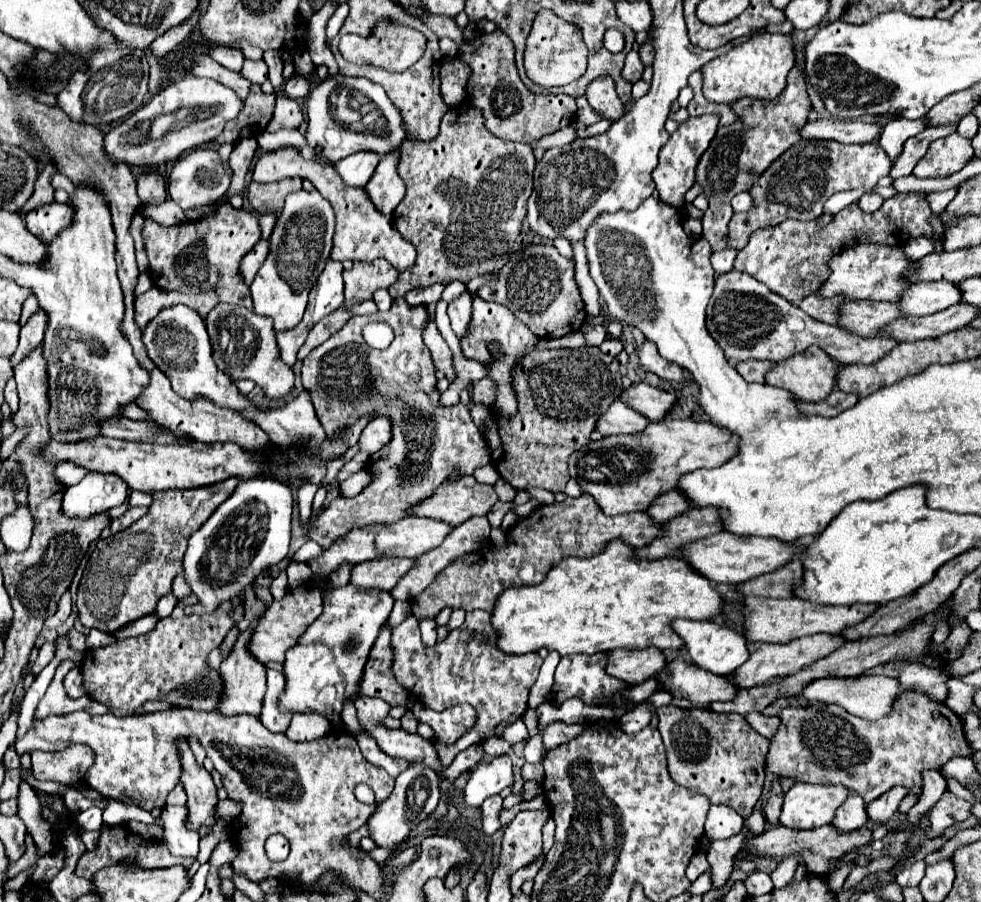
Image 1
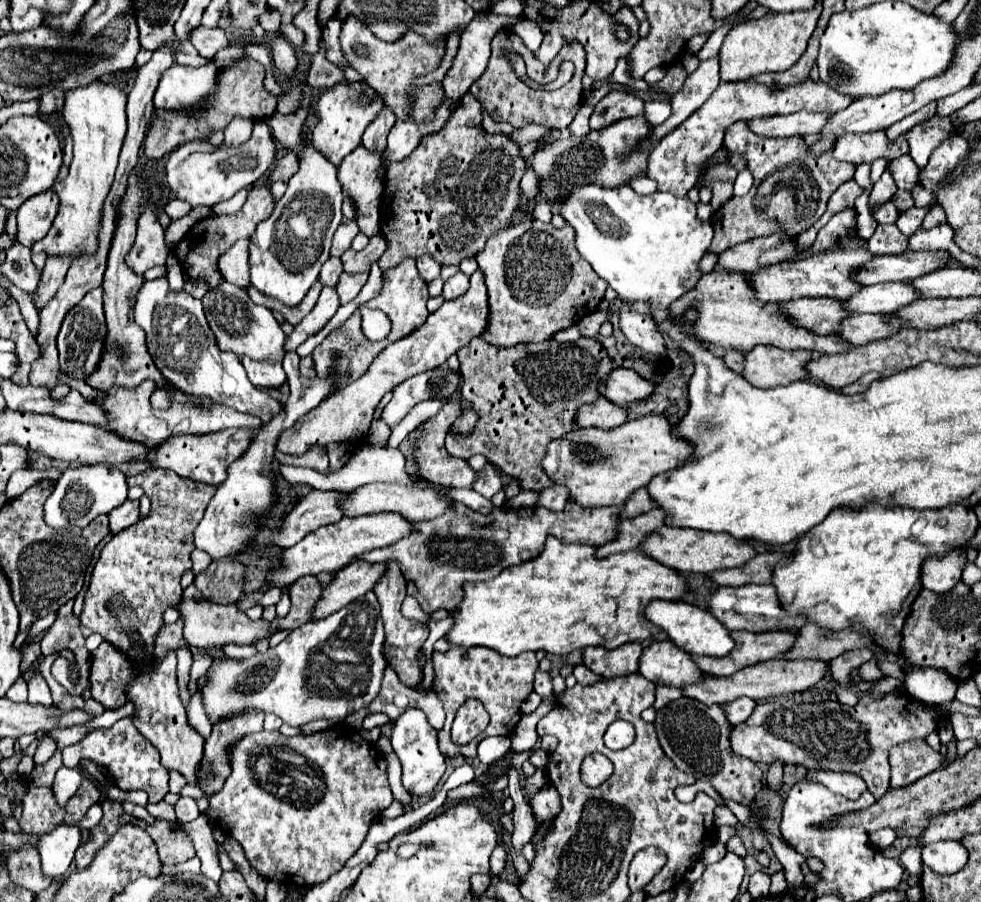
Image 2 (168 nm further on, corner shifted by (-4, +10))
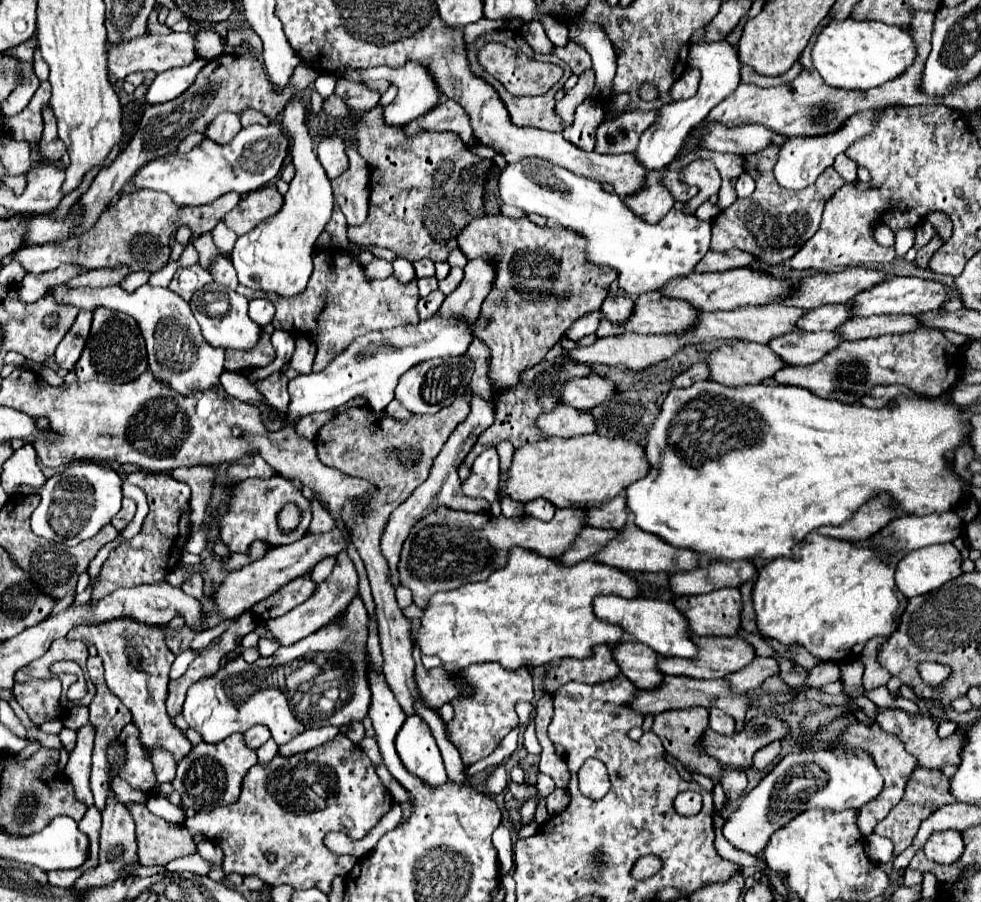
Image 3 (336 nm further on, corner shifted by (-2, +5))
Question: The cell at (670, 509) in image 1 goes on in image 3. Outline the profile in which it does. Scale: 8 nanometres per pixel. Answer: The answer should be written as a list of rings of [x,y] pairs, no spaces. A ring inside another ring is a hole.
[[[615,496],[611,502],[603,506],[585,508],[585,524],[593,528],[619,530],[625,526],[627,506],[623,506],[623,496]]]

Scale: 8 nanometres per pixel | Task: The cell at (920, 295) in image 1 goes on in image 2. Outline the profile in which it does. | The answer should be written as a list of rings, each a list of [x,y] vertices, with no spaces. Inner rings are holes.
[[[891,281],[863,287],[859,293],[845,301],[845,307],[853,313],[895,313],[921,299],[917,287],[909,281]]]

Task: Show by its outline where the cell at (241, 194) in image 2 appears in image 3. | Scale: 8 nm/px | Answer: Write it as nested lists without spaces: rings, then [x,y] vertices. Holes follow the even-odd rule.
[[[153,190],[123,194],[119,200],[111,202],[107,210],[101,212],[101,216],[91,226],[91,230],[83,232],[81,236],[69,238],[59,244],[37,246],[35,250],[19,250],[15,258],[31,274],[55,270],[59,264],[75,264],[87,270],[127,266],[131,272],[143,270],[153,274],[153,272],[159,272],[169,262],[169,252],[171,252],[169,240],[181,226],[191,228],[189,242],[193,244],[195,238],[199,238],[205,232],[211,232],[217,226],[217,222],[229,210],[233,210],[233,206],[237,206],[239,200],[241,200],[239,194],[223,194],[211,204],[179,208],[177,204],[173,204],[171,198],[167,198],[167,194],[159,194]]]

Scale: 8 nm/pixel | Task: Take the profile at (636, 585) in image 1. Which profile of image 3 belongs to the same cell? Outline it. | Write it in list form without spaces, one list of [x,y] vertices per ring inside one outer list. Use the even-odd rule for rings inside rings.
[[[511,548],[509,554],[507,554],[507,564],[503,568],[495,570],[487,580],[469,582],[469,584],[463,584],[463,586],[459,586],[455,590],[433,594],[429,598],[427,606],[423,608],[423,616],[419,618],[419,622],[421,622],[419,630],[411,630],[411,636],[413,636],[415,644],[419,646],[421,654],[439,656],[443,664],[453,664],[457,668],[467,668],[471,664],[481,664],[481,662],[497,662],[497,664],[501,664],[507,670],[517,670],[521,666],[527,666],[527,668],[545,666],[547,662],[559,660],[559,658],[587,658],[587,656],[591,656],[591,648],[593,646],[597,646],[597,644],[613,646],[623,636],[623,630],[619,630],[619,626],[607,626],[605,622],[599,622],[595,618],[595,614],[591,614],[591,598],[595,598],[595,594],[615,594],[615,596],[623,596],[623,598],[633,598],[633,596],[639,596],[639,588],[637,588],[637,582],[629,574],[625,574],[621,570],[615,570],[611,566],[603,566],[603,564],[599,564],[595,560],[583,560],[583,562],[579,562],[575,566],[555,566],[555,562],[551,562],[551,558],[543,558],[543,556],[531,554],[531,552],[523,550],[523,548]]]

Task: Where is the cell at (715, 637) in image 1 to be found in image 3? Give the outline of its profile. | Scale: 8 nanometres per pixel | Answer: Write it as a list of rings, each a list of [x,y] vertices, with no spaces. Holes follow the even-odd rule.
[[[595,596],[593,614],[601,622],[623,628],[623,632],[633,636],[637,642],[651,646],[651,650],[655,650],[659,656],[679,656],[679,658],[695,656],[695,644],[689,638],[687,620],[683,620],[683,614],[679,614],[679,610],[671,606],[671,602],[643,596],[629,600],[621,596]]]

